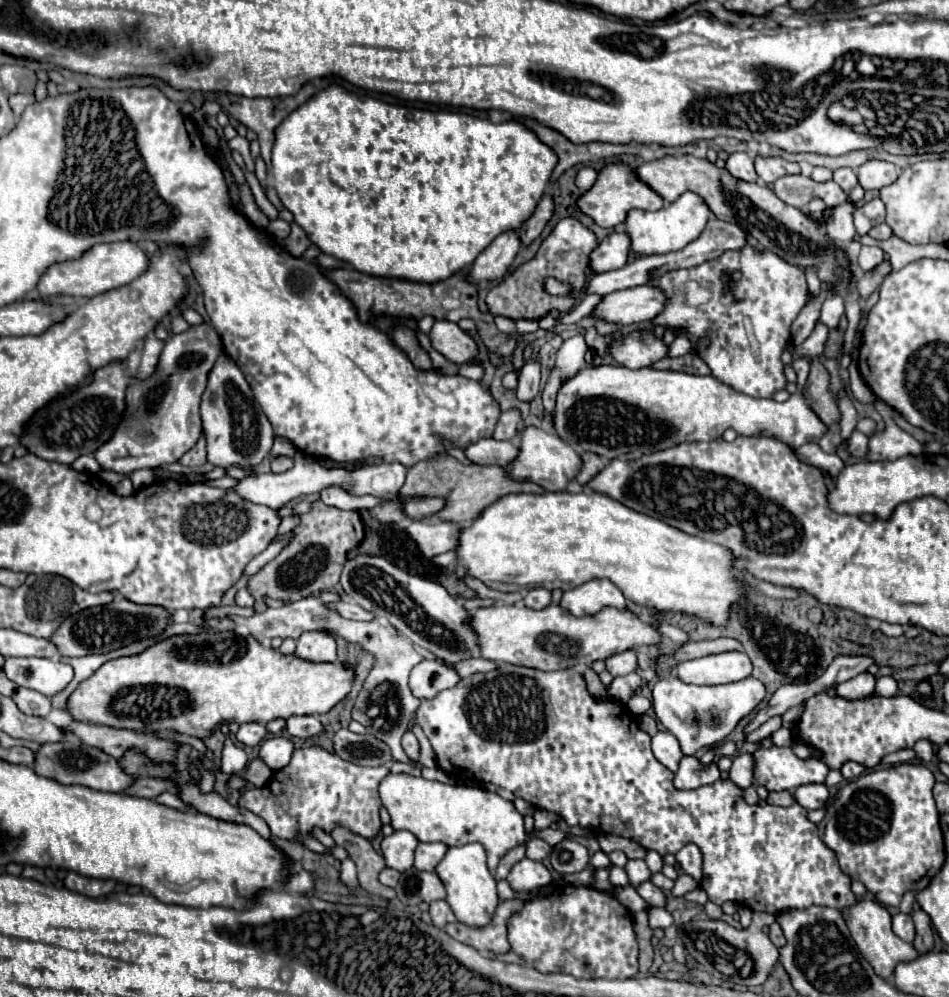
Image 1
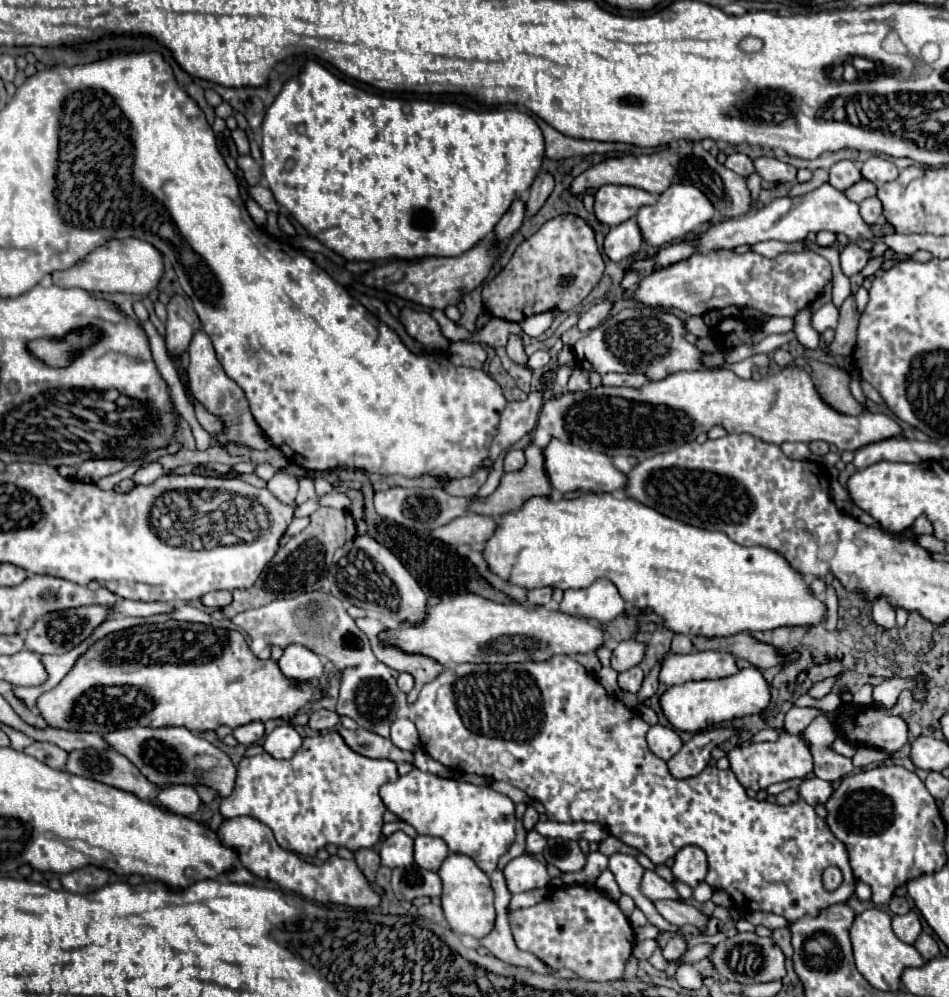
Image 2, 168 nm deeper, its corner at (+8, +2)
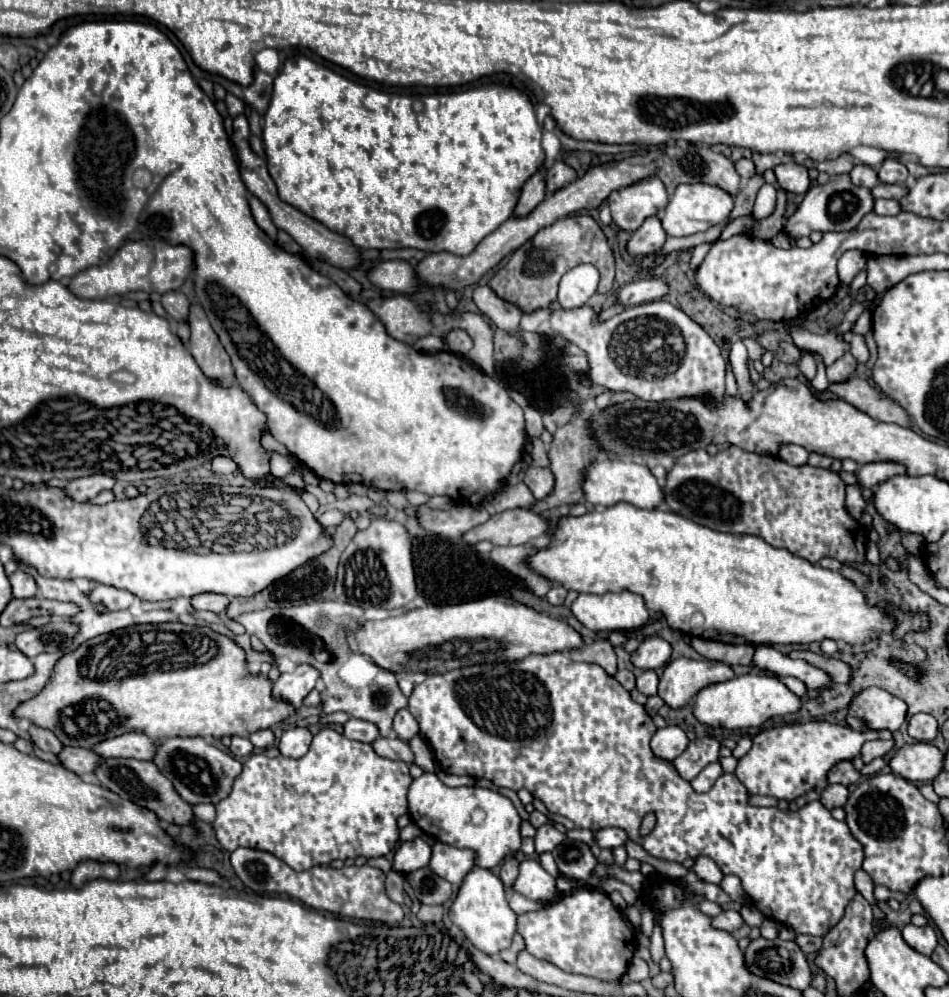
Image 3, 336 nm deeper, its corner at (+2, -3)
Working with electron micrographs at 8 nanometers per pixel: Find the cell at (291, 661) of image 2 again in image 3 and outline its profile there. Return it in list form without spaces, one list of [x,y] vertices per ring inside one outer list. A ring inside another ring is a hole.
[[[297,665],[295,671],[281,673],[281,677],[273,683],[273,697],[283,699],[293,707],[301,707],[301,701],[315,687],[317,679],[317,669],[313,669],[311,665]]]

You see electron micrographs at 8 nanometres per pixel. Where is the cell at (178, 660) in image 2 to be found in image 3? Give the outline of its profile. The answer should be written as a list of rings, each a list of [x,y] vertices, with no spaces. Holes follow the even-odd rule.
[[[183,623],[129,625],[125,629],[87,639],[71,653],[63,655],[53,669],[53,679],[29,701],[17,705],[15,719],[29,719],[37,727],[49,729],[63,745],[95,747],[105,739],[139,731],[151,739],[169,737],[233,737],[269,729],[295,713],[295,707],[271,697],[273,683],[253,677],[247,671],[245,653],[229,637]]]

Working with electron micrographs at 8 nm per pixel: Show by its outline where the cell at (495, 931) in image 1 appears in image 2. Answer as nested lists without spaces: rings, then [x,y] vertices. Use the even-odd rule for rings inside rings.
[[[499,870],[491,874],[491,886],[495,888],[495,910],[497,910],[497,920],[493,930],[479,940],[481,946],[485,946],[495,958],[513,964],[513,966],[525,966],[531,968],[533,972],[549,974],[547,966],[533,954],[523,952],[515,946],[513,934],[509,930],[509,902],[511,902],[511,892],[507,890],[505,878]]]

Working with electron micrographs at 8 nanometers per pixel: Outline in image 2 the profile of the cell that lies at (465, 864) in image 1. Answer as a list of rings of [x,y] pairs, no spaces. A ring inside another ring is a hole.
[[[451,852],[443,860],[437,874],[443,882],[441,906],[443,906],[443,912],[445,912],[445,918],[451,926],[451,930],[473,936],[473,938],[487,936],[495,924],[493,888],[491,888],[487,874],[475,864],[473,858],[467,858],[467,854],[455,854],[455,852]]]

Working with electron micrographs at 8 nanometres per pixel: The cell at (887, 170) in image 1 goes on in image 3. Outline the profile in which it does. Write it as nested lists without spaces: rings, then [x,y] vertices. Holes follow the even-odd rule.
[[[887,157],[883,161],[883,165],[877,169],[877,175],[879,175],[879,181],[881,183],[905,183],[907,177],[909,177],[909,171],[897,159]]]

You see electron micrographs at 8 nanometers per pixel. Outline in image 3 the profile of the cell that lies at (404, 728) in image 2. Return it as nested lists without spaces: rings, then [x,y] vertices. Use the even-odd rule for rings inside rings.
[[[407,709],[397,711],[395,721],[393,721],[393,729],[397,731],[397,737],[403,739],[403,741],[409,741],[411,737],[415,737],[419,733],[419,725],[417,725],[415,717]]]

